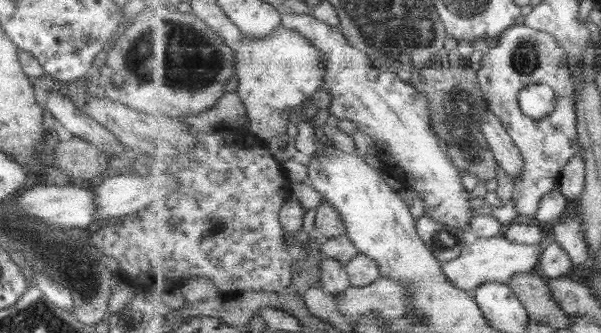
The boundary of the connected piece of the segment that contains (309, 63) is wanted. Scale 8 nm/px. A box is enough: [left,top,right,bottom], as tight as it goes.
[233,24,328,143]

